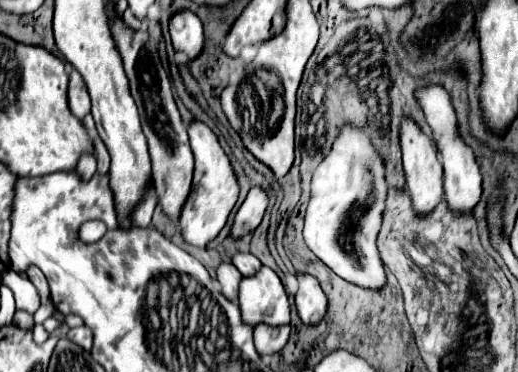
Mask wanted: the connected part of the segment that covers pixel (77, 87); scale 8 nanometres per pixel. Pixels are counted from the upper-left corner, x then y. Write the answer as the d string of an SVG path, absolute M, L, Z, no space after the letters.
M79 71L71 73L71 81L69 81L69 103L71 103L71 113L75 113L75 117L79 117L79 119L83 119L91 111L89 91L87 91L87 85L85 85L83 77L79 75Z

